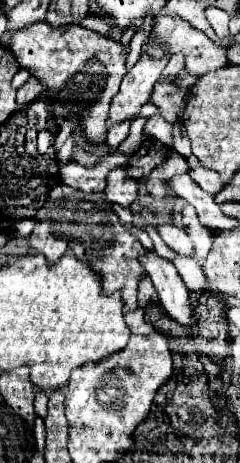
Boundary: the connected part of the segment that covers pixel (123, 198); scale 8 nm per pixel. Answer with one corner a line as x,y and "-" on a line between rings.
126,165
122,169
114,169
110,177
106,177
106,197
112,203
128,207
138,193
138,181
132,177
126,177

